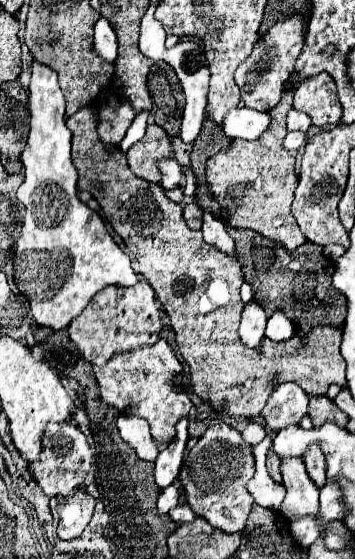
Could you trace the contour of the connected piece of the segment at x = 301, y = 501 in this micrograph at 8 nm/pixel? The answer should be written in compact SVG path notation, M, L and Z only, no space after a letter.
M303 457L281 459L281 475L287 495L279 511L289 521L305 515L315 515L319 509L319 489L307 475Z

